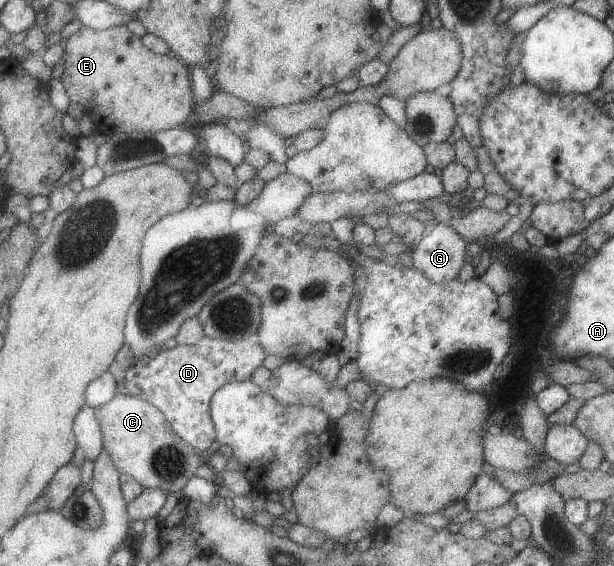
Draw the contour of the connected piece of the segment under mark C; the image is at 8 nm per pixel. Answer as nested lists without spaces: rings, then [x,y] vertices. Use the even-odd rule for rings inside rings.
[[[117,391],[107,403],[95,408],[95,415],[101,429],[102,447],[113,461],[113,467],[119,475],[131,477],[143,488],[159,488],[168,493],[179,491],[194,476],[195,470],[205,458],[171,431],[169,423],[157,407],[139,397]]]

